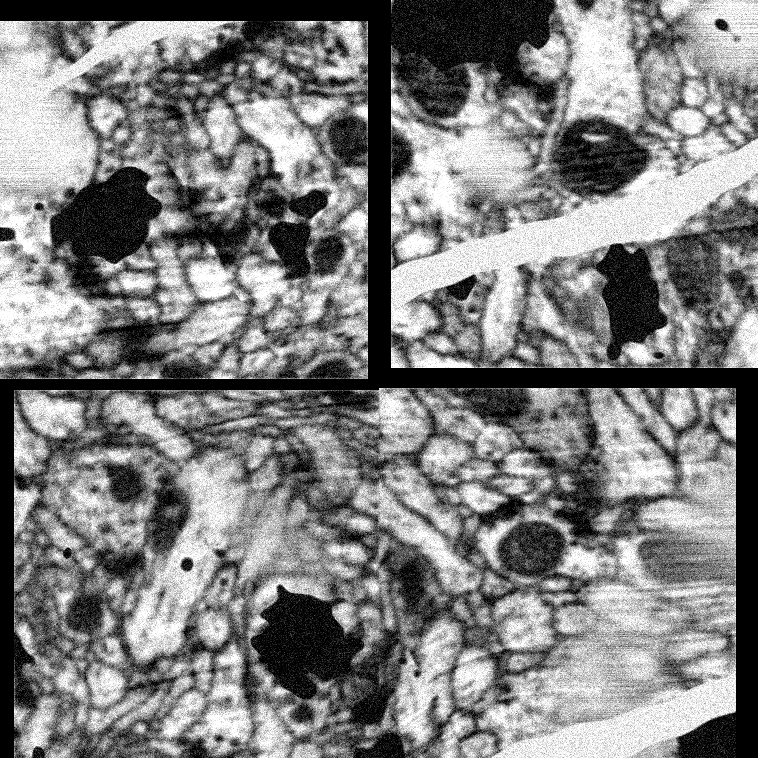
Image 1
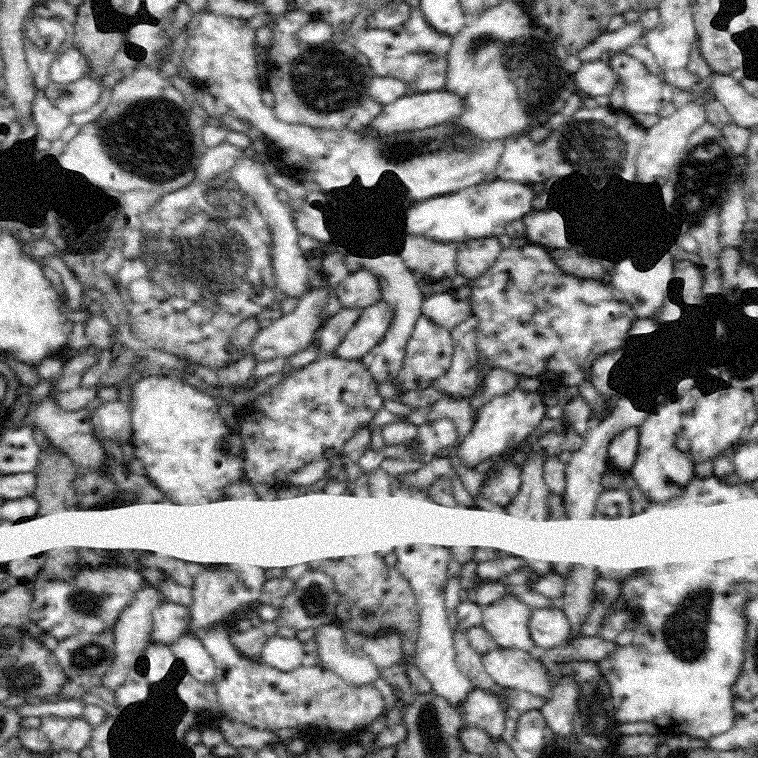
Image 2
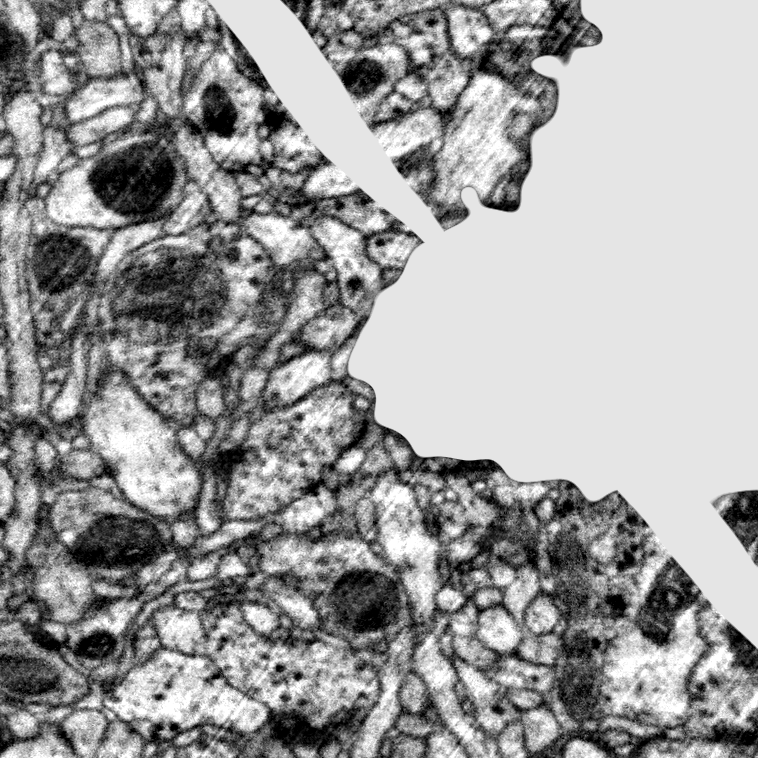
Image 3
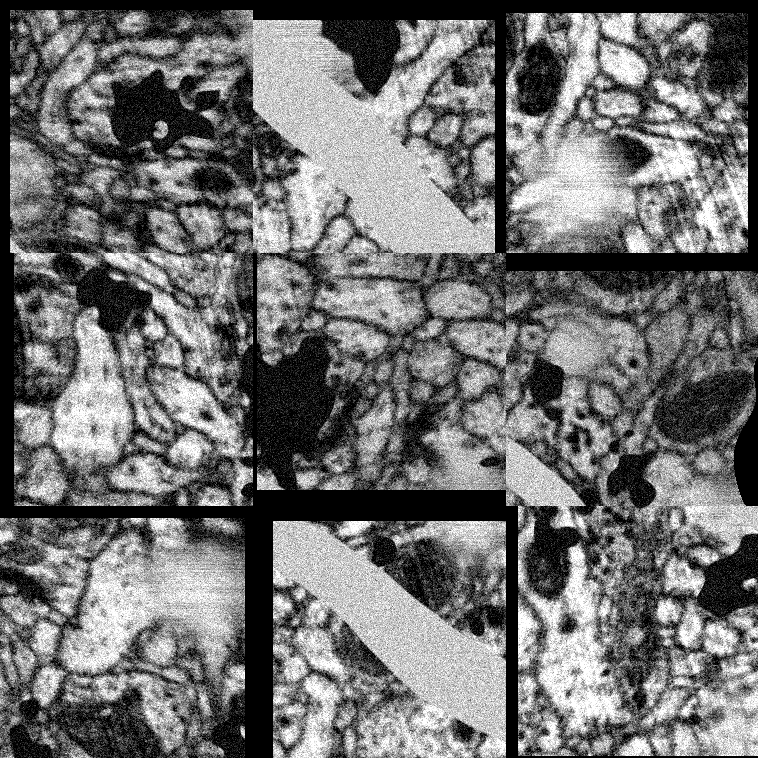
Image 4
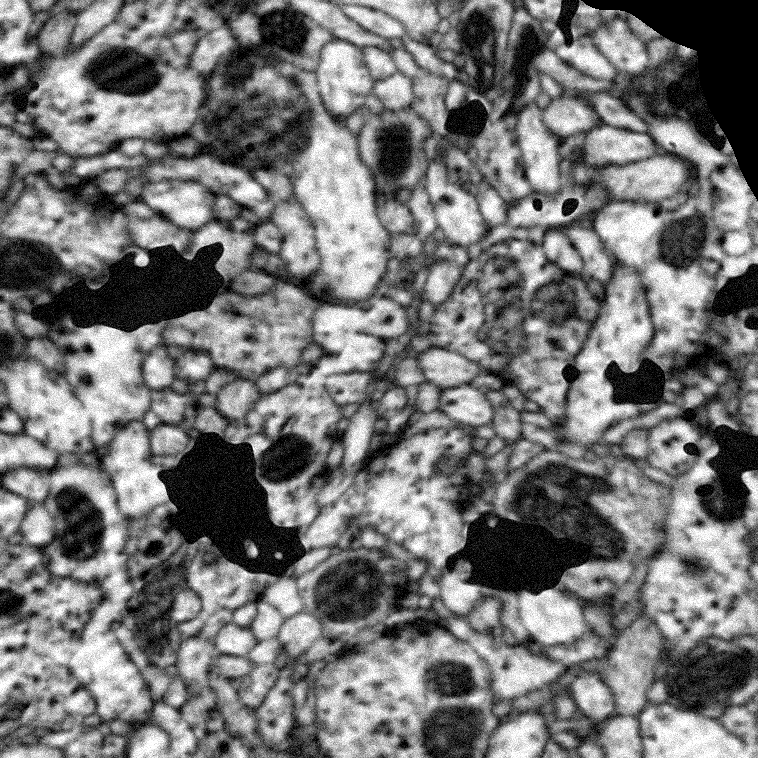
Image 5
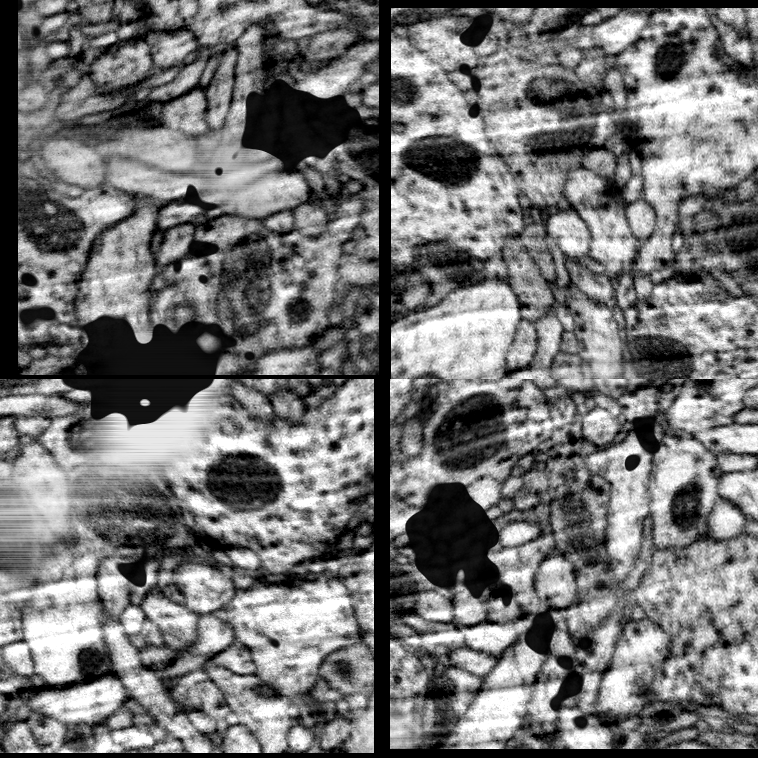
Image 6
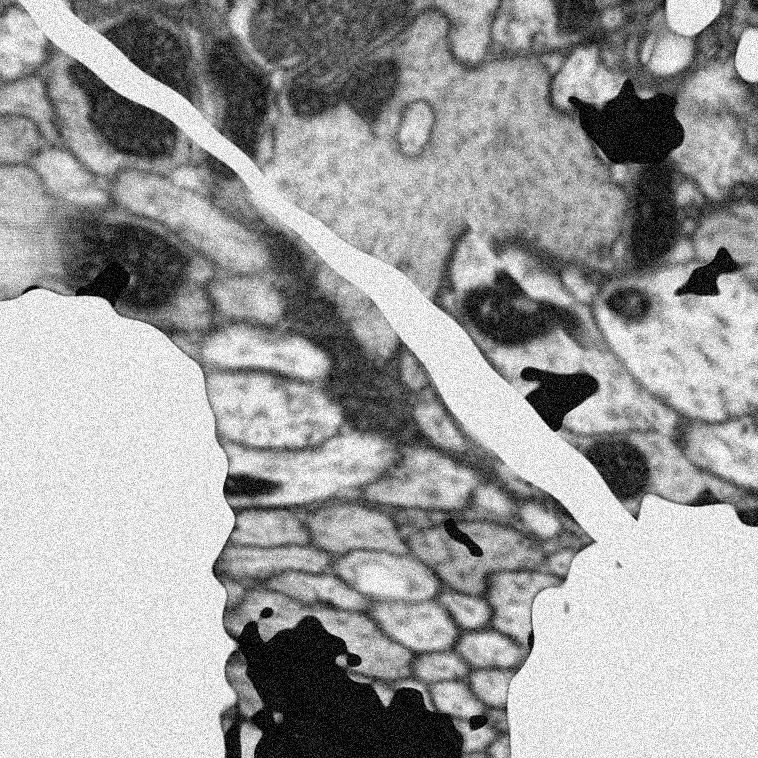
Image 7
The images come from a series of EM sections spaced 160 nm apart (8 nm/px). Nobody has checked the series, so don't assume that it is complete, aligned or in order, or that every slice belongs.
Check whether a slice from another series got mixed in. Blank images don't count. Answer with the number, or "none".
7

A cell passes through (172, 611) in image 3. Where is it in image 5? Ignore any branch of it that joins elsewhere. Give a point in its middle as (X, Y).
(549, 617)

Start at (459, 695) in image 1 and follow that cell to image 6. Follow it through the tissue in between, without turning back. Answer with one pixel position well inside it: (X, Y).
(237, 658)

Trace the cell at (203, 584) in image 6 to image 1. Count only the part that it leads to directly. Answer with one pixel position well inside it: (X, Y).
(524, 621)

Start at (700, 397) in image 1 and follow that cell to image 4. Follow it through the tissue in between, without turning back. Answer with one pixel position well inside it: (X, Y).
(131, 345)

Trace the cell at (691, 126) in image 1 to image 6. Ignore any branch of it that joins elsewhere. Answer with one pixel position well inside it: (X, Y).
(189, 113)

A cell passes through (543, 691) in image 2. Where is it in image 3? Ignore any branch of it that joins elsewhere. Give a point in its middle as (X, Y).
(470, 650)

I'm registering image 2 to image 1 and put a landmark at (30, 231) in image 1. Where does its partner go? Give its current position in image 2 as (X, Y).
(705, 606)

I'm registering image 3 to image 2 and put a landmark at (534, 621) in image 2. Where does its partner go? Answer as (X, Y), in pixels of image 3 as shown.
(522, 616)

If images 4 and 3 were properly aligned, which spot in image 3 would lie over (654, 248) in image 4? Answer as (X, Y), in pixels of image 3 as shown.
(84, 283)

